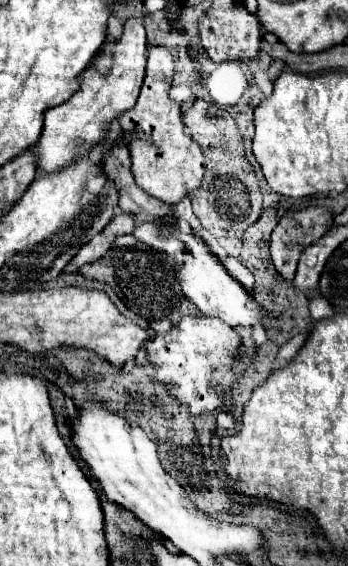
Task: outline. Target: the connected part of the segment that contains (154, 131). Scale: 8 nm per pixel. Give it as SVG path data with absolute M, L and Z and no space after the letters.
M150 47L146 77L144 77L138 101L130 111L122 113L118 119L124 135L148 133L152 137L152 141L138 141L138 139L130 141L128 149L132 157L132 175L146 193L170 205L180 203L186 197L192 197L194 191L202 185L202 177L206 171L200 145L192 137L186 137L184 133L180 105L168 97L172 69L174 69L174 63L168 49Z

